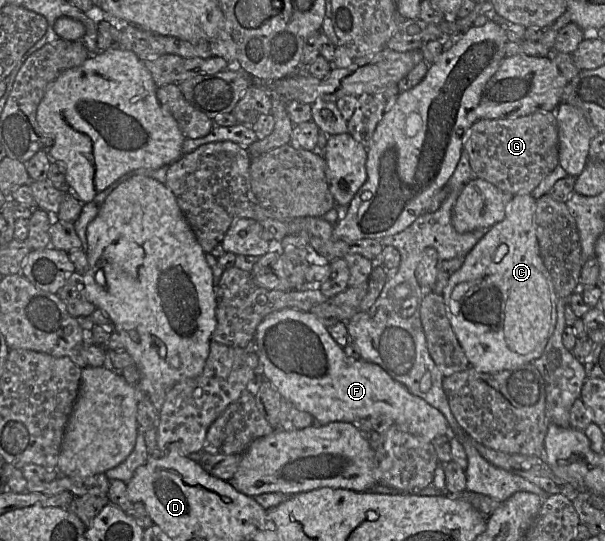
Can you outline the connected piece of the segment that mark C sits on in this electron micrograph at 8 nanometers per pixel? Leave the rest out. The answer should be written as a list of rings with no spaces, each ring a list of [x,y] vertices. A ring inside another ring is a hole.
[[[530,194],[513,195],[506,205],[504,219],[491,226],[464,256],[462,266],[450,276],[442,292],[446,315],[457,340],[470,367],[479,372],[495,373],[533,362],[543,354],[554,332],[559,297],[540,254],[534,220],[535,209],[536,199]],[[500,244],[505,244],[508,250],[499,262],[495,262],[493,255]]]

